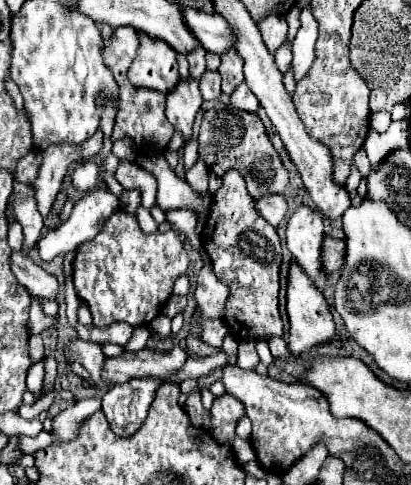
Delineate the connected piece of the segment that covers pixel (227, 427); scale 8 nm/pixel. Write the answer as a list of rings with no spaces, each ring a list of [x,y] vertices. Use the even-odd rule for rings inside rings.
[[[225,393],[223,397],[215,399],[211,409],[211,435],[215,437],[215,441],[231,447],[237,435],[235,427],[241,417],[245,417],[245,405],[237,401],[237,397]]]

